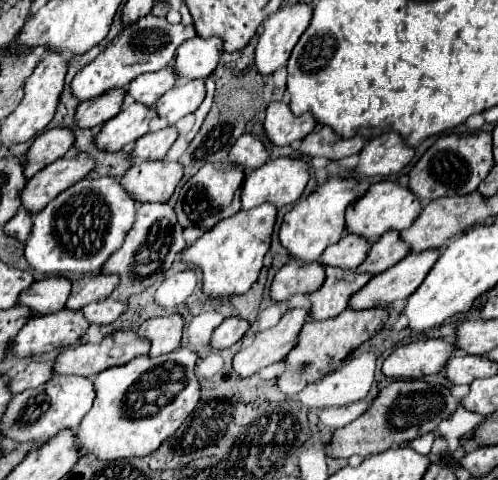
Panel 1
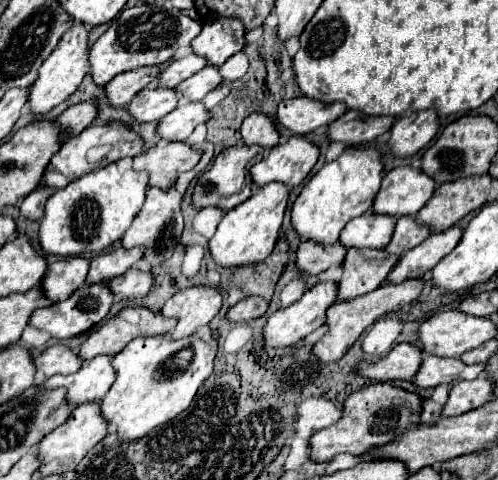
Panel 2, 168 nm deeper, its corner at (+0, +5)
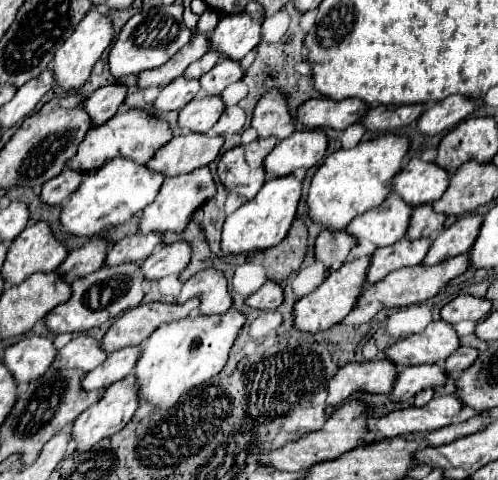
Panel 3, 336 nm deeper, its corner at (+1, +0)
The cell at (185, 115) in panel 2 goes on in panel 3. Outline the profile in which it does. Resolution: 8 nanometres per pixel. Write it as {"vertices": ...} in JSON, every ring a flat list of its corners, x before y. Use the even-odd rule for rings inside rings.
{"vertices":[[201,97,189,101,179,111,179,129,181,133,207,133,225,111,221,97]]}

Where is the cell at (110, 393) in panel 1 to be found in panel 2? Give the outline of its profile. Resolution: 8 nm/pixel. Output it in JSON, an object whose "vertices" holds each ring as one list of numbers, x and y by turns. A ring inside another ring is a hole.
{"vertices":[[158,334,132,340,114,356,112,366,116,368,116,382,100,404,110,430,118,432,122,442,130,442,184,412,200,384,212,374,216,350,218,336,210,340,200,340,196,336,172,340,168,334]]}

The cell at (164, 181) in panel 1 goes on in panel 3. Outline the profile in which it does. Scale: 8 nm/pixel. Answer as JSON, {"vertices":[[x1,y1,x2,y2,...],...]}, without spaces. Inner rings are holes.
{"vertices":[[201,133,179,135,163,145,147,163,147,167,151,171,163,173,163,177,179,177,209,165,219,155,221,147,223,137,207,137]]}

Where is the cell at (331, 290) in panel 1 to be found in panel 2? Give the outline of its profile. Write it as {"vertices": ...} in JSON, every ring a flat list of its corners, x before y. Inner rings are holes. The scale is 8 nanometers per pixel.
{"vertices":[[350,248,344,260,344,276,338,282,338,300,352,300,382,286,400,256,384,248]]}

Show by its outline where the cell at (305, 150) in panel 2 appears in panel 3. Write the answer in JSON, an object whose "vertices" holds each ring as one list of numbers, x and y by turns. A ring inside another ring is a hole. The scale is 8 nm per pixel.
{"vertices":[[297,131,279,141,265,159,265,173,273,177,287,177,299,169,311,169,321,163,327,149,323,131]]}

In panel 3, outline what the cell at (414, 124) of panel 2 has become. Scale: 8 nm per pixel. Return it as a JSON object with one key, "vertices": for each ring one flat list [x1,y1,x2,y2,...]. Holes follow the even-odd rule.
{"vertices":[[451,95,443,101,433,103,427,107,419,121,417,121,417,131,423,135,437,135,445,129,453,129,459,121,463,121,477,105,473,101,463,99,461,95]]}

